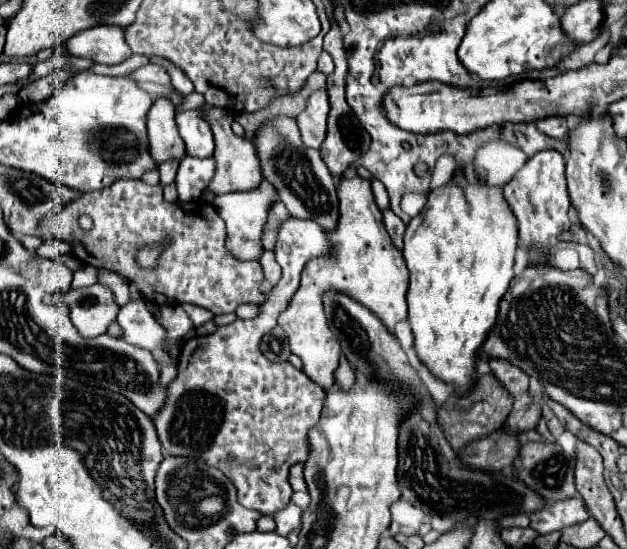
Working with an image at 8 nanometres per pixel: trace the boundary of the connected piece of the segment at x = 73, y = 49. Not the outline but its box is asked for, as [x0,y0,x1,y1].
[67,26,131,64]

